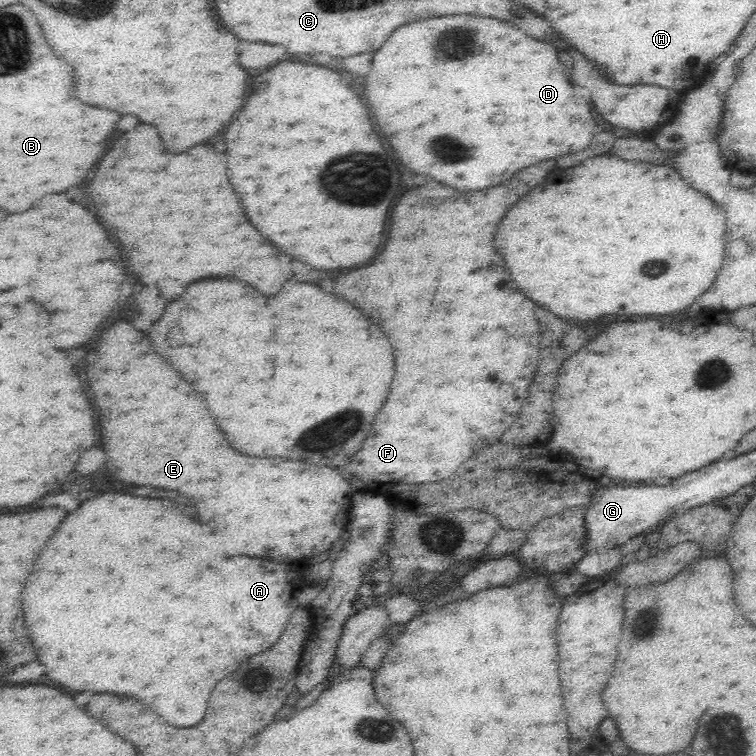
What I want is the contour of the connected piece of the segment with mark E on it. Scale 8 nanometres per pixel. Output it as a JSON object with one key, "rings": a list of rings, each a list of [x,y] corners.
{"rings":[[[126,320],[116,322],[102,332],[94,350],[98,360],[90,366],[86,376],[90,392],[94,394],[92,402],[100,416],[102,448],[108,454],[108,468],[114,478],[138,486],[156,486],[156,490],[170,490],[176,492],[176,496],[184,496],[187,507],[178,502],[178,498],[162,499],[169,500],[180,514],[193,516],[198,524],[206,526],[204,530],[212,532],[212,540],[216,540],[216,548],[220,548],[220,556],[224,556],[224,560],[232,556],[252,556],[272,560],[272,564],[288,568],[288,572],[292,572],[292,588],[296,588],[296,592],[292,592],[292,600],[297,601],[297,595],[304,586],[301,575],[304,576],[304,571],[316,562],[316,555],[322,561],[335,560],[348,538],[346,524],[352,498],[348,478],[351,473],[342,475],[330,466],[314,466],[284,458],[250,458],[234,452],[220,428],[214,424],[206,404],[190,388],[188,380],[184,380],[180,372],[168,364],[168,360],[160,360],[148,336]]]}

